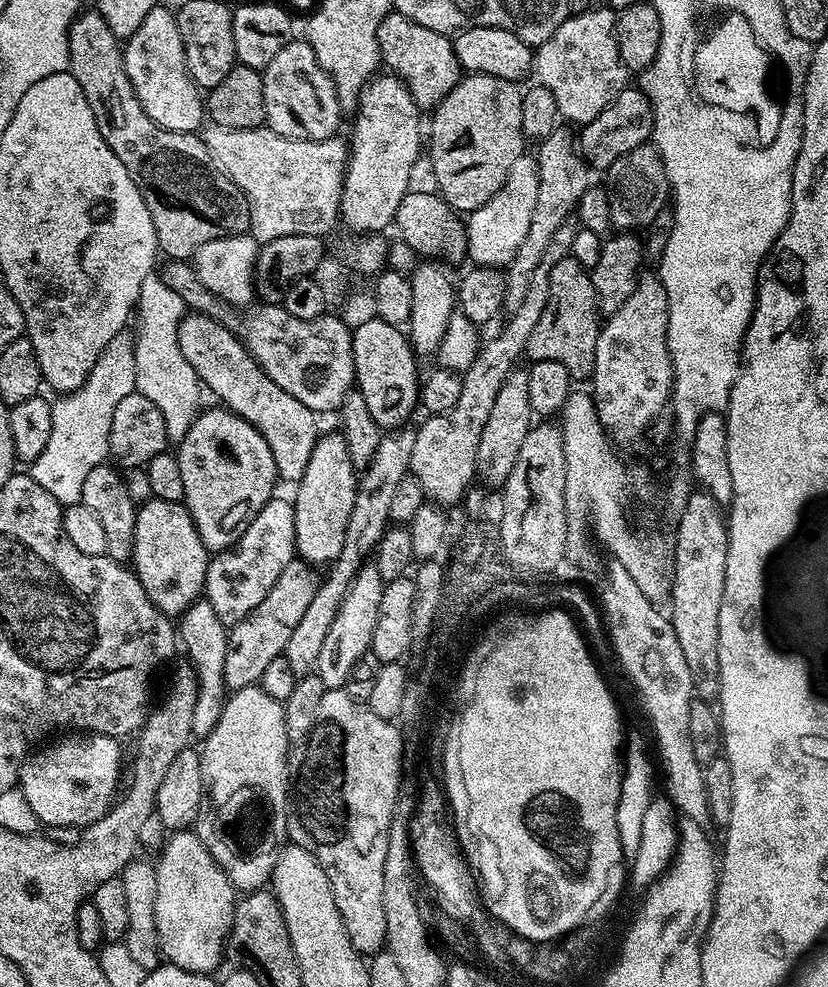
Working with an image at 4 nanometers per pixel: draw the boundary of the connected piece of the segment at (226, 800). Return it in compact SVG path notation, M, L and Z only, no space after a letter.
M254 684L231 693L231 695L225 699L224 709L218 718L218 726L214 726L214 730L210 730L210 734L203 737L202 744L204 744L204 748L201 747L199 753L200 765L202 766L202 782L204 783L204 803L200 813L196 816L194 831L196 835L200 837L201 842L206 846L206 850L210 850L210 854L214 858L216 865L230 878L233 888L244 894L263 889L265 885L271 881L272 871L280 857L280 850L288 840L288 813L290 811L288 753L290 751L290 741L286 734L286 718L284 717L283 703L274 698L270 698L270 694L266 694L266 690L262 690L259 686Z

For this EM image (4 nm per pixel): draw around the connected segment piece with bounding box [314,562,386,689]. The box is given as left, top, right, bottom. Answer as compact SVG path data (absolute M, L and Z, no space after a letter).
M365 562L358 570L346 598L342 598L342 606L338 606L338 614L334 614L334 623L326 633L326 639L322 641L322 650L318 653L318 662L314 666L315 675L322 678L325 689L343 688L354 662L358 662L362 654L370 651L385 583L382 574L378 574L375 563Z

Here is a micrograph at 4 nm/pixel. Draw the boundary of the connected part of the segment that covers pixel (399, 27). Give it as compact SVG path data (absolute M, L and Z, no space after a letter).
M395 10L382 18L378 26L378 50L383 67L405 84L416 107L421 110L435 110L442 98L446 98L446 94L450 94L450 90L454 90L456 83L462 79L462 69L452 40L438 30L418 26L418 22Z

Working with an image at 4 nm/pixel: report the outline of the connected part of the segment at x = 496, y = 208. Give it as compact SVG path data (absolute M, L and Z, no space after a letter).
M525 154L514 161L514 166L510 166L510 174L506 174L502 190L498 190L498 194L494 194L486 206L478 206L478 210L467 213L467 259L482 268L503 269L512 261L514 254L518 254L518 246L522 246L526 239L526 233L530 230L530 217L537 203L538 162L535 155Z

